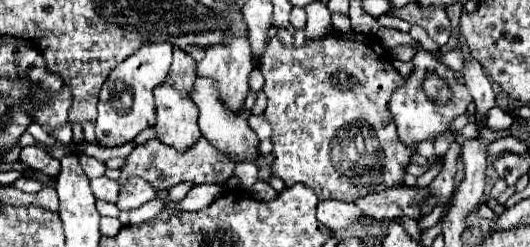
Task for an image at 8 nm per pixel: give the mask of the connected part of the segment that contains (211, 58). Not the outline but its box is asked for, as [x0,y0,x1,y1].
[198,36,254,114]

